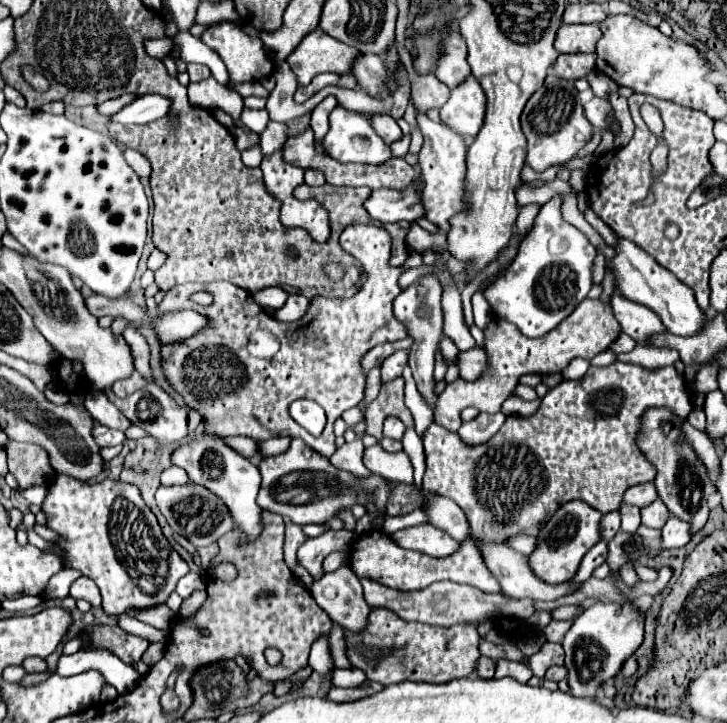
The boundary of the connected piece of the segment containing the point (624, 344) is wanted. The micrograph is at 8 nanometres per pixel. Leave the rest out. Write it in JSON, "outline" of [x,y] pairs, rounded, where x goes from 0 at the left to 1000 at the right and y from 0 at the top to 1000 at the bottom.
{"outline":[[[858,461],[839,477],[839,483],[842,483],[847,491],[853,491],[853,488],[867,488],[872,480],[875,480],[875,472],[872,472],[869,466],[858,463]]]}

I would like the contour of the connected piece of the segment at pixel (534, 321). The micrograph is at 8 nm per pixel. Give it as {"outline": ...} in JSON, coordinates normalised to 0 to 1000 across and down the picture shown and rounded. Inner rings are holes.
{"outline":[[[768,267],[743,289],[707,361],[666,400],[677,433],[685,441],[707,447],[724,466],[746,466],[765,455],[814,397],[820,344],[801,320],[773,303],[773,281],[776,272]]]}

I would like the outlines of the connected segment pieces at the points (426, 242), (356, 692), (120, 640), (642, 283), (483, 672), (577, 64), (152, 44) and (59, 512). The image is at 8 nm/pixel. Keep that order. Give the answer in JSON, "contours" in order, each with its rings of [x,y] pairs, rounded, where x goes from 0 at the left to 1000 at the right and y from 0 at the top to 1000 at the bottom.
{"contours":[[[[569,308],[564,322],[561,322],[561,342],[580,350],[580,347],[594,347],[597,339],[608,342],[608,347],[613,347],[616,344],[616,328],[608,320],[591,322],[591,320],[586,320]]],[[[495,947],[495,950],[487,950],[487,953],[468,953],[468,950],[457,950],[451,956],[451,964],[462,972],[473,972],[473,970],[492,970],[498,964],[506,964],[509,956],[503,947]]],[[[124,864],[116,870],[113,884],[113,898],[149,898],[179,923],[184,923],[195,911],[204,892],[206,889],[201,884],[179,878],[162,864]]],[[[856,331],[850,336],[847,355],[842,361],[836,361],[836,369],[842,369],[847,378],[845,394],[853,402],[853,408],[858,408],[861,414],[875,416],[880,422],[889,422],[900,433],[905,433],[911,447],[916,450],[919,461],[949,466],[968,455],[974,436],[960,425],[957,414],[952,411],[955,405],[949,402],[949,397],[935,391],[922,375],[916,375],[911,367],[905,367],[894,353],[889,353],[889,347],[878,344],[878,339],[872,339],[869,333]]],[[[663,909],[657,914],[657,936],[666,936],[666,939],[674,939],[680,936],[680,928],[682,928],[682,914],[674,911],[674,909]]],[[[776,73],[762,87],[762,101],[792,112],[806,107],[820,93],[820,73]]],[[[209,54],[209,57],[201,57],[198,65],[201,65],[204,76],[223,82],[228,73],[234,73],[234,68],[239,65],[239,59],[234,54]]],[[[80,657],[58,696],[58,707],[66,712],[66,729],[85,743],[80,754],[91,762],[91,784],[113,790],[113,795],[124,798],[135,809],[140,840],[149,851],[154,851],[154,842],[209,842],[228,834],[245,801],[261,790],[256,776],[223,740],[215,715],[198,698],[193,679],[184,671],[154,663],[143,663],[138,668],[113,668],[91,657]]]]}

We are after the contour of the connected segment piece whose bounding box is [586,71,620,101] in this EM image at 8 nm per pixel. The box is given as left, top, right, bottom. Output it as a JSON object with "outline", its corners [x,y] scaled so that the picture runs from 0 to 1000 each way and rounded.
{"outline":[[[825,98],[812,101],[806,109],[809,109],[817,131],[820,131],[820,134],[828,134],[831,140],[836,140],[836,134],[853,123],[853,120],[847,120],[847,118],[839,112],[839,107],[834,107],[834,104],[825,101]]]}

